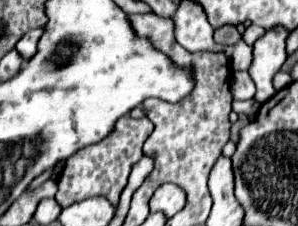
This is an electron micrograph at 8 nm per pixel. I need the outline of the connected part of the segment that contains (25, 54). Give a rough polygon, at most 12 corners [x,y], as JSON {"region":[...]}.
{"region":[[32,29],[18,41],[22,59],[38,51],[42,29]]}

